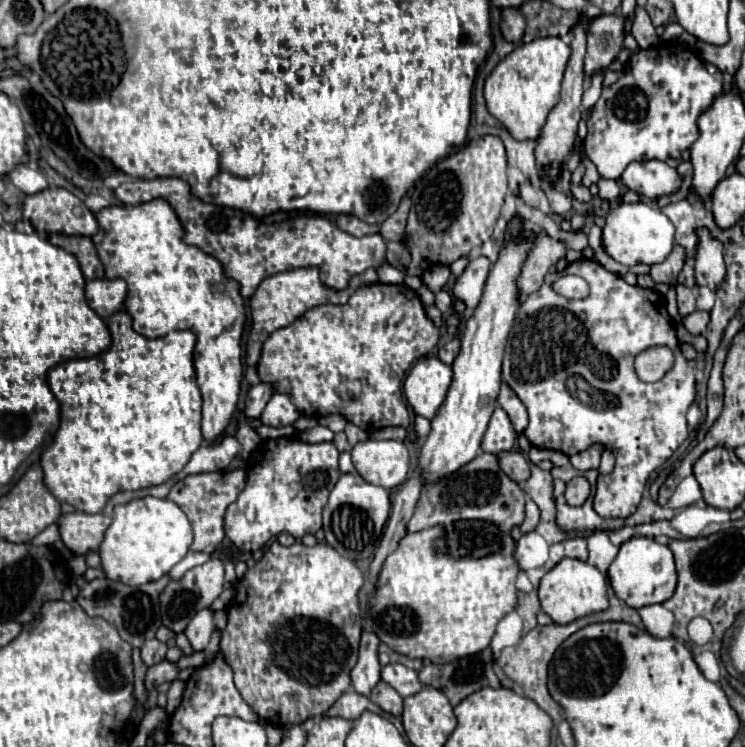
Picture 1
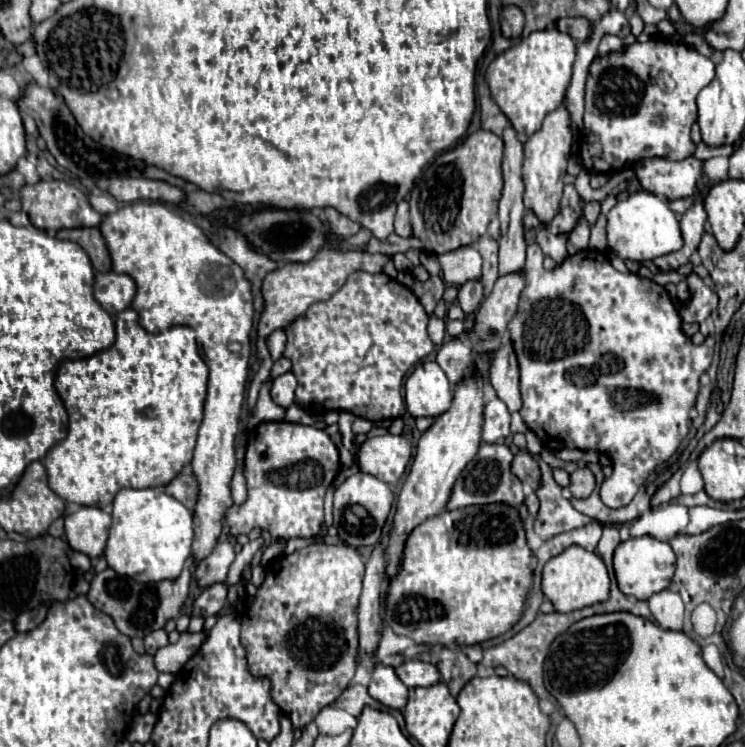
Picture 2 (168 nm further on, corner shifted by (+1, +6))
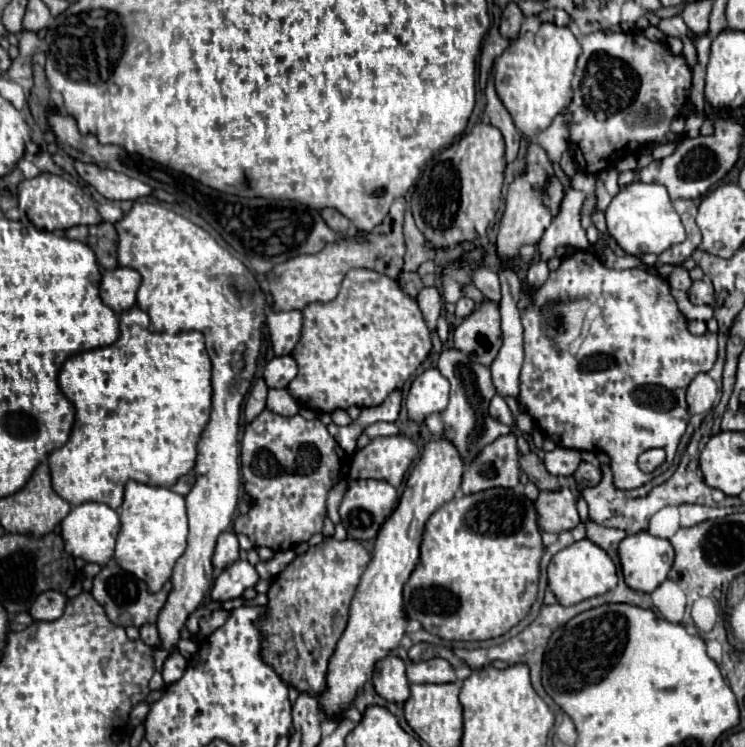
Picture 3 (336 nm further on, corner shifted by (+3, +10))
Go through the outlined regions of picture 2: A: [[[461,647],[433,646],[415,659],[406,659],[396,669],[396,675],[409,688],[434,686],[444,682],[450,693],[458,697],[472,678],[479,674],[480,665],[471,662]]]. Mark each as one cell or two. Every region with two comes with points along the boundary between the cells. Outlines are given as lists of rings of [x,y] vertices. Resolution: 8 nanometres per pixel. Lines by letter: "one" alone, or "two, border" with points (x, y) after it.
A: two, border (418, 658), (433, 664), (440, 673), (441, 680)

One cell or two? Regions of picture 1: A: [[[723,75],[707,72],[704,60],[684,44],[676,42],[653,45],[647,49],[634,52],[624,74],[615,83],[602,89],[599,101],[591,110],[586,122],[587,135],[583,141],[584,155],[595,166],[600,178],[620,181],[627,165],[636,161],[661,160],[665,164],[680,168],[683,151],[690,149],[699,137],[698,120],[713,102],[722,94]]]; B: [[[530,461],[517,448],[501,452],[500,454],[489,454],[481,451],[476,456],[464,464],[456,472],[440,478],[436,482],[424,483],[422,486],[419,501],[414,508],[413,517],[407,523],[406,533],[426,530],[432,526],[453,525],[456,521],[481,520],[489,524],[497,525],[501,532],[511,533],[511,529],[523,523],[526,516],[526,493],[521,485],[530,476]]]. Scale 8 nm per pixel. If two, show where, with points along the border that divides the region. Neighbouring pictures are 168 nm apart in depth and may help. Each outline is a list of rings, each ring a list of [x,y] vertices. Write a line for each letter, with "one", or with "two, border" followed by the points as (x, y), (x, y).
A: one
B: two, border (496, 455), (498, 465), (520, 486)

